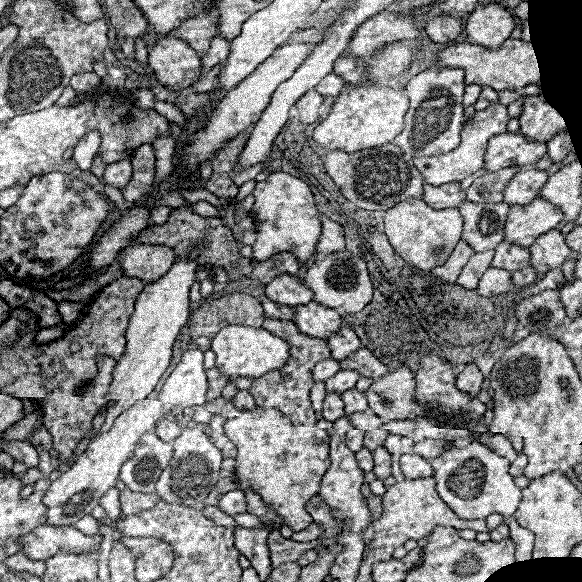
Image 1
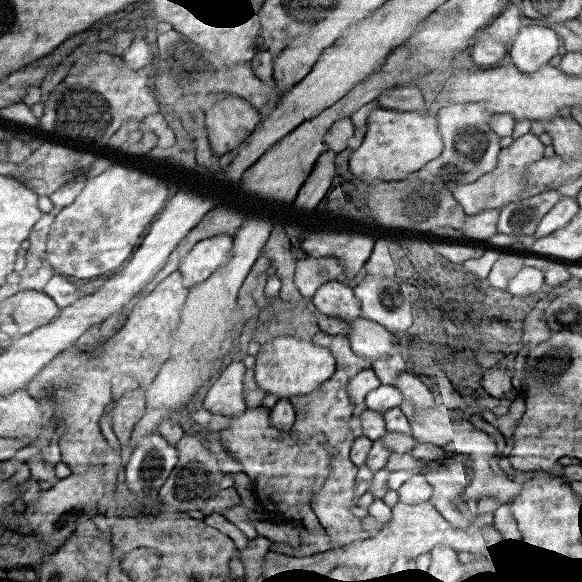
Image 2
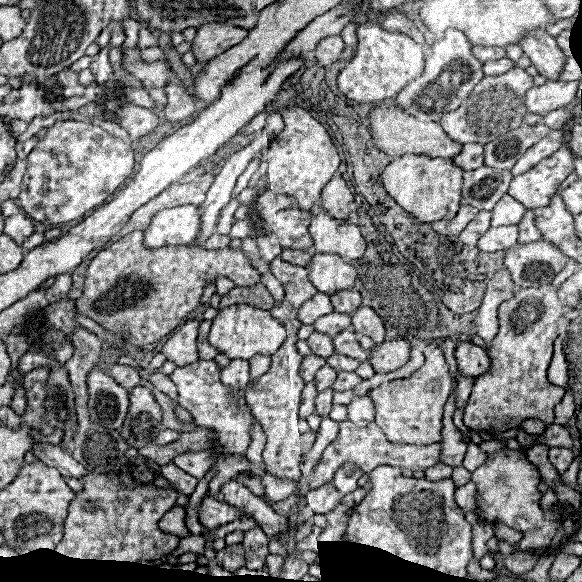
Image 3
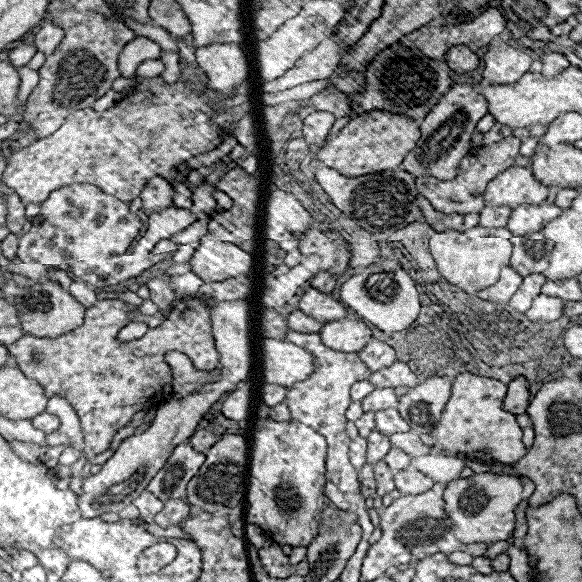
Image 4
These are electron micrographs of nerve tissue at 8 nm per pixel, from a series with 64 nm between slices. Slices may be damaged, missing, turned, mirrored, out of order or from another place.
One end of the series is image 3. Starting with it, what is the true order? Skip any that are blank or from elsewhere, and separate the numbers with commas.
3, 2, 1, 4

